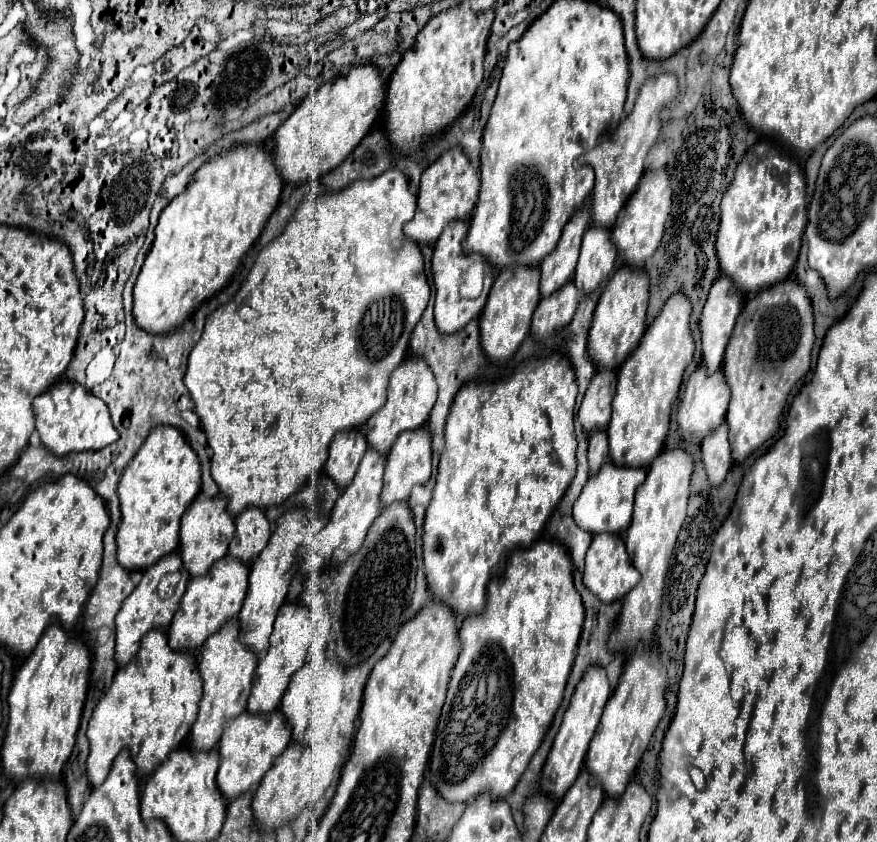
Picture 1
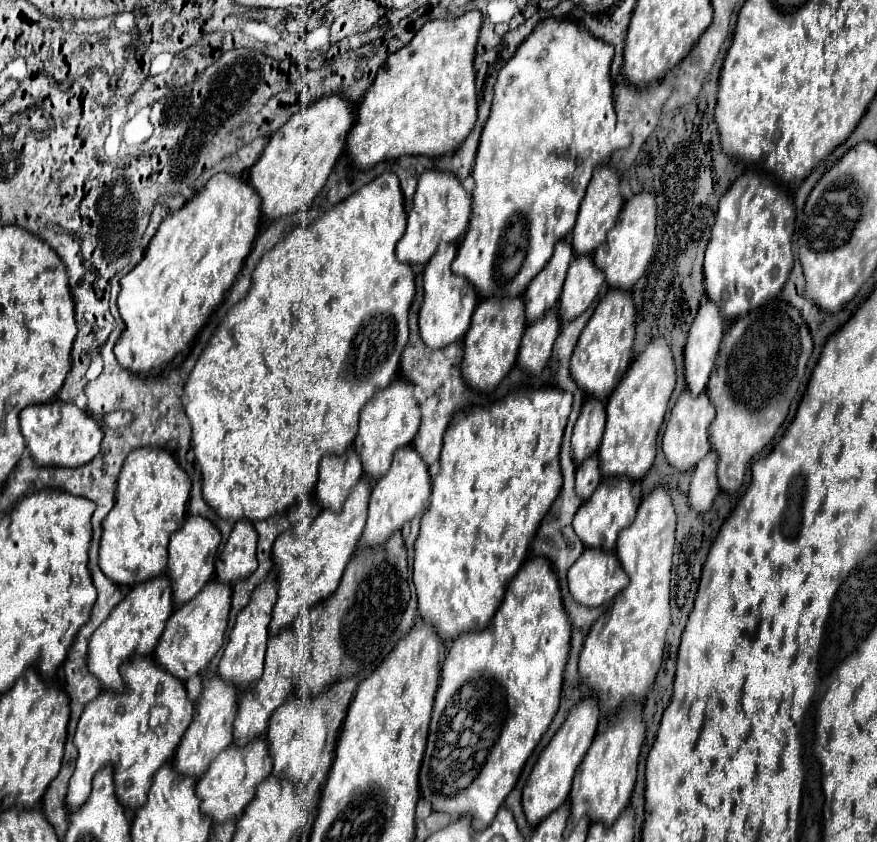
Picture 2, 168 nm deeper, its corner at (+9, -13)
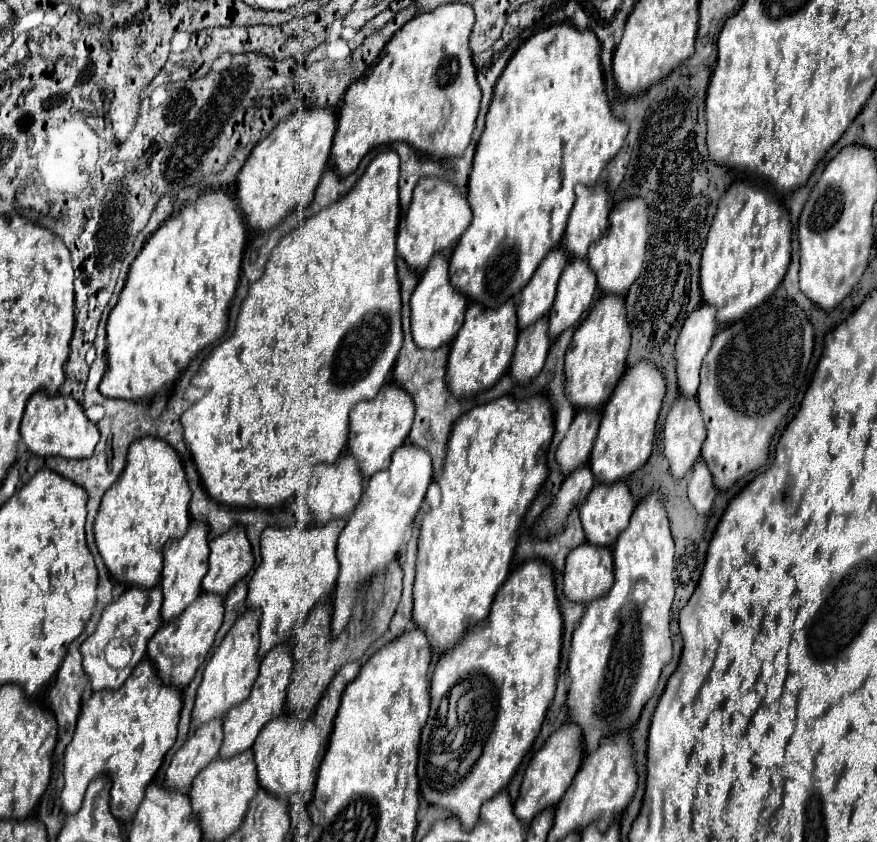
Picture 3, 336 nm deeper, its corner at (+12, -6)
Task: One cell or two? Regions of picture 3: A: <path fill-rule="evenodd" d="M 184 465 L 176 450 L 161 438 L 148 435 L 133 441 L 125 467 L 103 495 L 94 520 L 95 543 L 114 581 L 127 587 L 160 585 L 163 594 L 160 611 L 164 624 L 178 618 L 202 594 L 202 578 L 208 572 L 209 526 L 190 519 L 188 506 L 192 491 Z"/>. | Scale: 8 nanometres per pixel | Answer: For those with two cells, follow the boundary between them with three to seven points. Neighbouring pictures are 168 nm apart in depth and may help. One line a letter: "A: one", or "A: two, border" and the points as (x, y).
A: two, border (191, 520), (183, 534), (178, 538), (169, 539), (162, 548), (160, 584)

